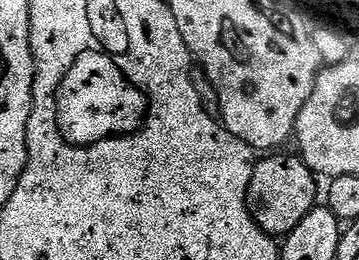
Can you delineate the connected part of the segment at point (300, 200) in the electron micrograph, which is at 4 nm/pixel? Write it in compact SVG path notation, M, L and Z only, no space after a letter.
M264 155L256 163L247 191L247 209L253 222L257 222L257 226L261 226L261 230L265 230L271 236L286 238L297 226L297 222L301 222L305 214L317 207L315 178L316 175L310 166L298 155Z

